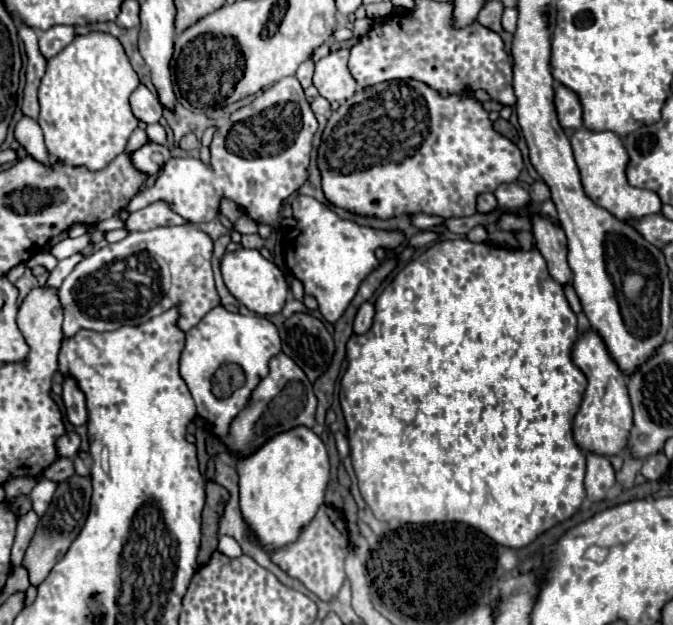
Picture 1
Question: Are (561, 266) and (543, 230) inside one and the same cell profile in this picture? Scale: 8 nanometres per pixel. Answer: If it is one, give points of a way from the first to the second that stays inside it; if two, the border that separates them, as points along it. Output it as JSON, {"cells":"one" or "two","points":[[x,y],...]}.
{"cells":"one","points":[[545,249]]}

